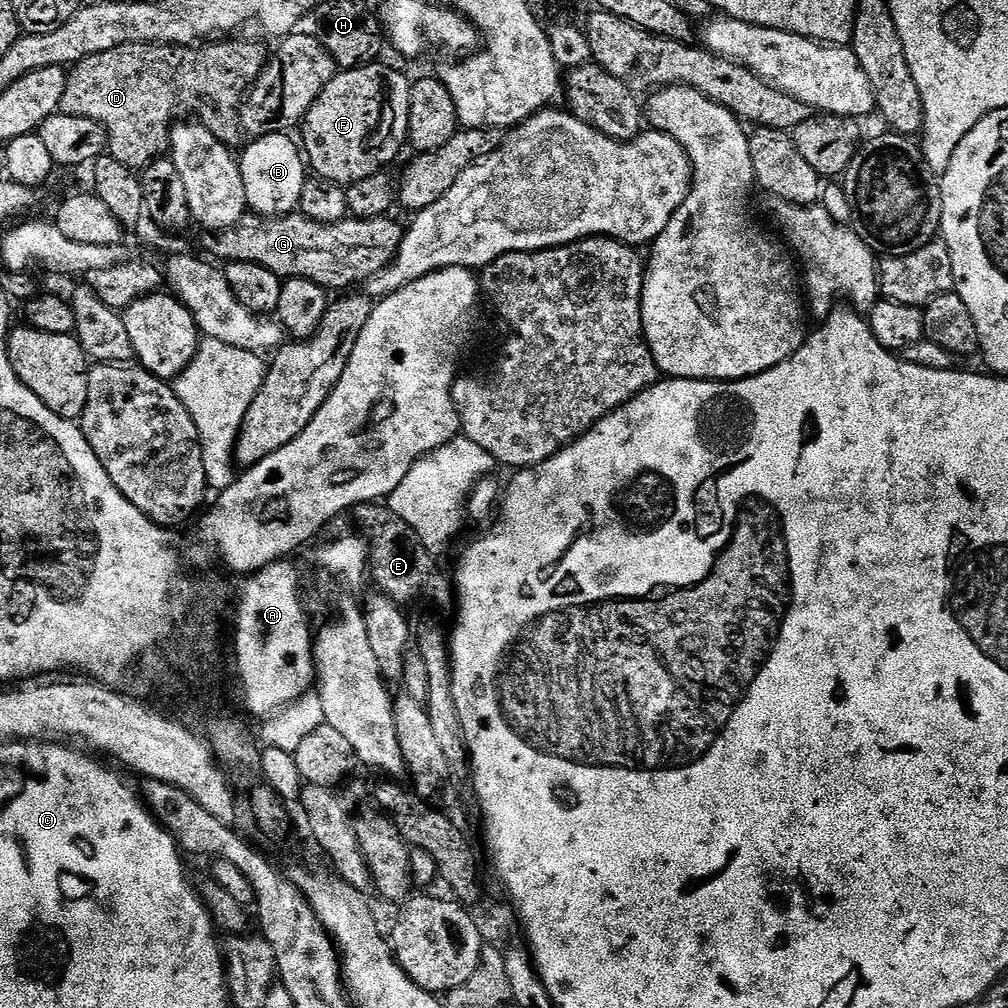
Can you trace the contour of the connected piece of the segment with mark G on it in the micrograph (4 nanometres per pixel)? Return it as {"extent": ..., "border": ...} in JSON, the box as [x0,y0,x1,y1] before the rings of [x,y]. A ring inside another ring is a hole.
{"extent":[204,214,405,290],"border":[[[245,214],[232,228],[205,235],[208,237],[204,240],[204,248],[209,257],[217,256],[212,258],[220,262],[254,262],[266,266],[266,270],[284,280],[306,278],[325,290],[348,290],[351,284],[363,285],[398,254],[405,229],[399,228],[392,219],[391,215],[386,215],[369,220],[345,218],[333,224],[323,224],[303,214]]]}

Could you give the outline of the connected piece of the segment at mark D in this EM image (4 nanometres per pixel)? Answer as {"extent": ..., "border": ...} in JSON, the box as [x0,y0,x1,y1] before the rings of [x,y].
{"extent":[60,38,266,170],"border":[[[224,38],[203,46],[127,44],[106,50],[106,54],[94,54],[68,72],[60,112],[100,123],[107,132],[107,155],[133,170],[143,170],[151,160],[163,157],[169,151],[170,133],[174,122],[181,119],[183,108],[193,108],[200,115],[197,116],[199,123],[206,125],[218,139],[233,142],[242,136],[238,115],[241,101],[266,65],[262,45],[236,39],[240,38]]]}

